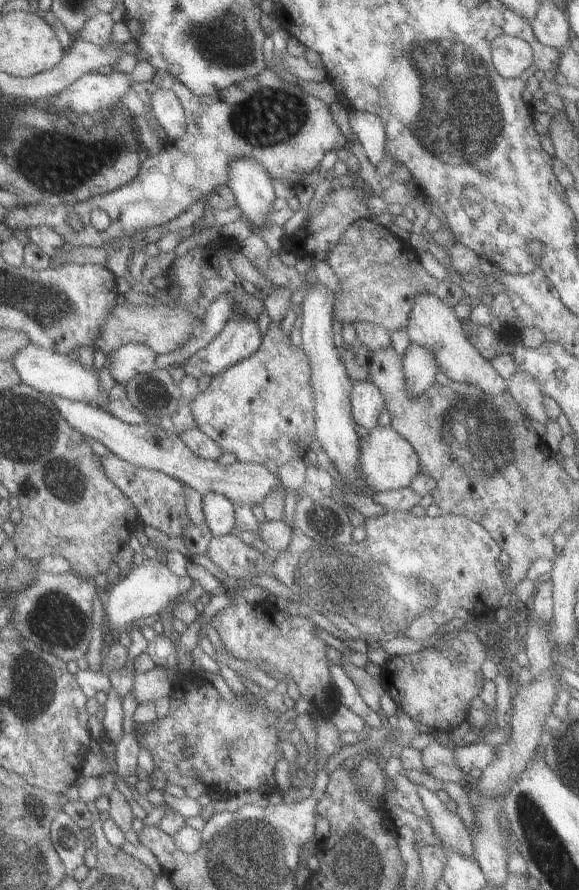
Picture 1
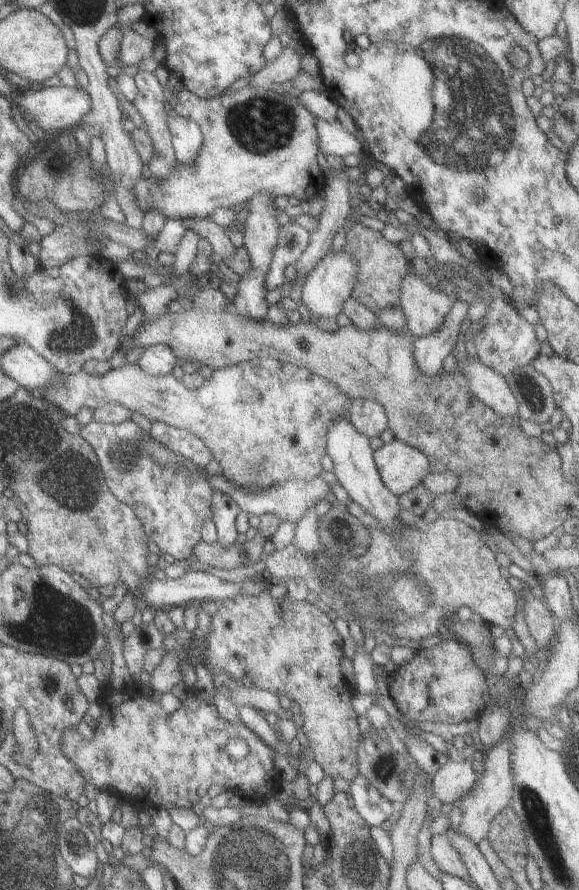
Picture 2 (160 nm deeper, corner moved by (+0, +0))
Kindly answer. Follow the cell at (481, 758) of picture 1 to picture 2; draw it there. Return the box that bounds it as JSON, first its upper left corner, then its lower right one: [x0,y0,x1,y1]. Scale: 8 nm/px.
[430,756,477,804]

